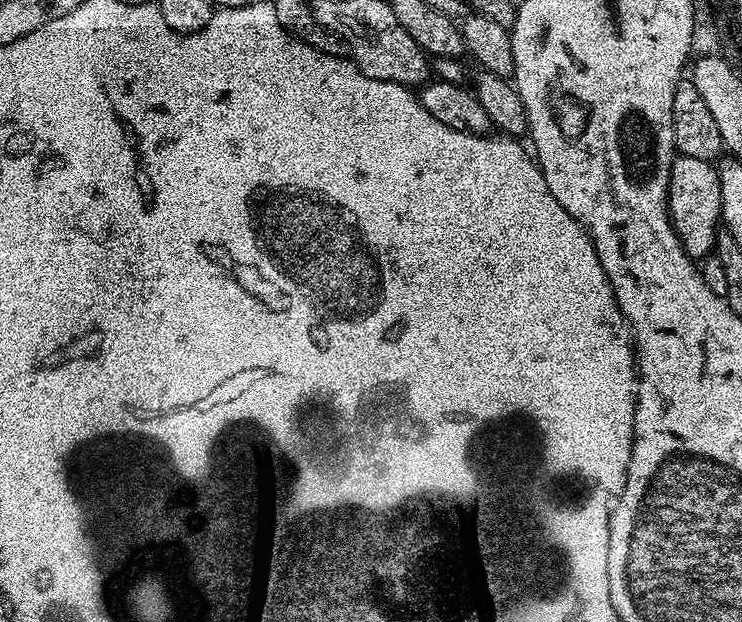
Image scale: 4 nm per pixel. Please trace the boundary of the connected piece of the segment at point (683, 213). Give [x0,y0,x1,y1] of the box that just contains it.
[668,155,722,262]

